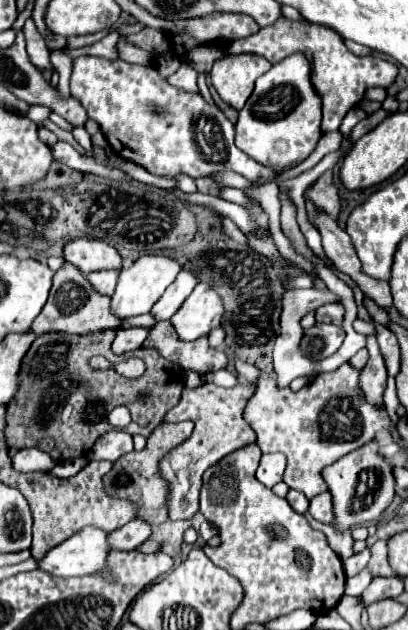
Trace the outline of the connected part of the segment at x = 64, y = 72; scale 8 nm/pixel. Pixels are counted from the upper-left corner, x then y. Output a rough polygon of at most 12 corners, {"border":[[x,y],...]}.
{"border":[[52,50],[50,61],[59,74],[57,91],[71,95],[69,83],[73,59]]}

